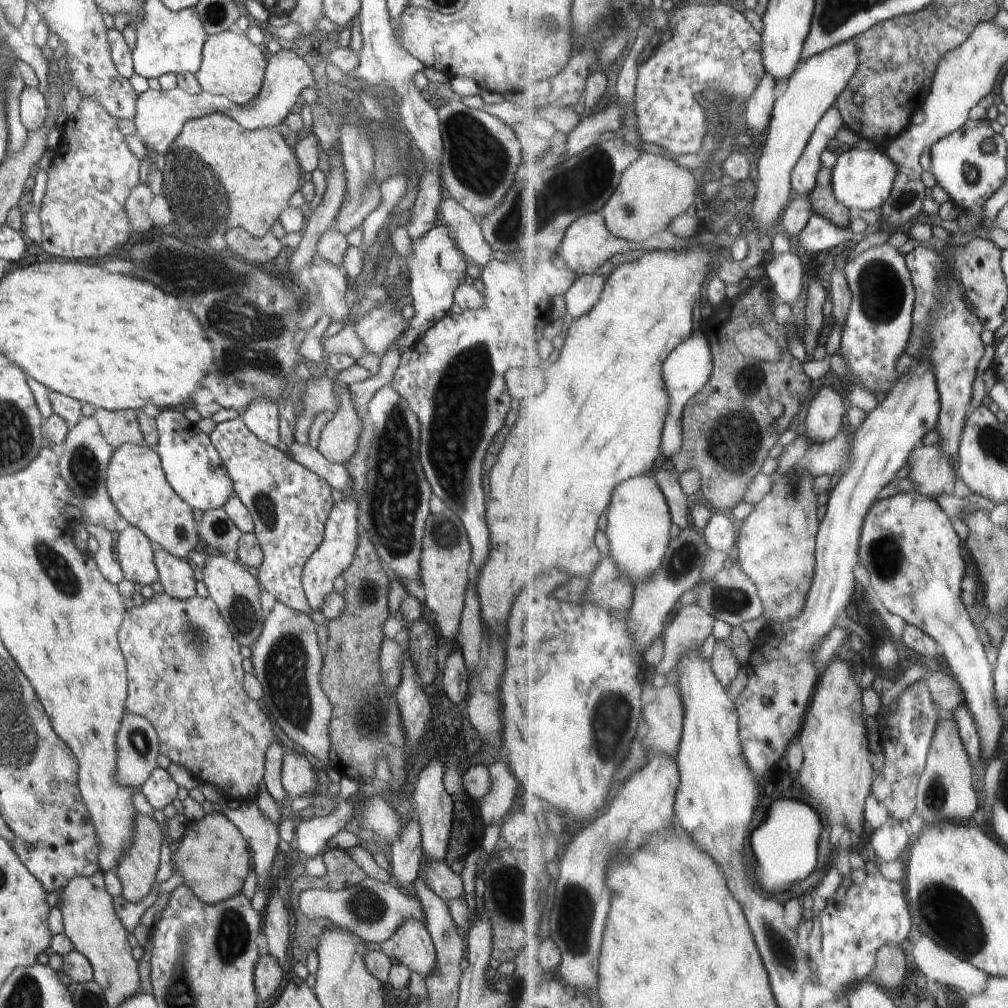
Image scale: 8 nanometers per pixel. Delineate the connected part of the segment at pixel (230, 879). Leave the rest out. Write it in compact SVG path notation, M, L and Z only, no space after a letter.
M220 809L204 815L199 821L188 821L187 826L184 836L176 844L173 844L172 854L173 866L182 874L183 884L188 886L206 904L218 904L222 900L236 896L238 892L241 892L243 881L250 872L251 857L244 836L240 834L234 823L221 813Z

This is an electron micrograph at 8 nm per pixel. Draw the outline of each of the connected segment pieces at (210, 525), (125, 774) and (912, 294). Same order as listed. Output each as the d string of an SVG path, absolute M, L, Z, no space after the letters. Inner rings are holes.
M223 508L203 512L202 520L197 525L198 534L208 546L216 548L221 554L236 552L243 533L236 528L234 522L228 518Z
M124 712L120 728L116 732L116 782L122 786L139 789L158 766L159 742L151 722L143 716Z
M886 242L851 258L844 269L853 292L853 305L840 351L858 376L858 384L888 394L901 376L898 362L913 338L917 286L907 256Z

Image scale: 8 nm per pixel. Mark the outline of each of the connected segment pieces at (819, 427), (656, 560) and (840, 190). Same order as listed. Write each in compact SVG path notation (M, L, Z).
M822 387L812 400L806 419L806 436L814 442L834 440L847 424L845 395L834 387Z
M645 475L624 480L617 490L614 490L608 520L606 533L611 547L610 554L618 560L622 574L638 587L638 584L650 580L652 574L662 566L673 539L672 509L660 482L655 477Z
M877 146L874 150L858 150L852 148L843 152L837 159L837 164L833 169L834 192L836 198L852 212L855 210L876 210L890 200L894 192L898 178L898 166L896 162L888 156L887 150Z

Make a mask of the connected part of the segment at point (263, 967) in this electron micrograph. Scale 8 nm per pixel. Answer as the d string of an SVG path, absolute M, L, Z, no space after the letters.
M270 954L259 955L254 969L256 996L263 1001L269 1000L277 992L284 977L282 967L276 964L276 960Z

